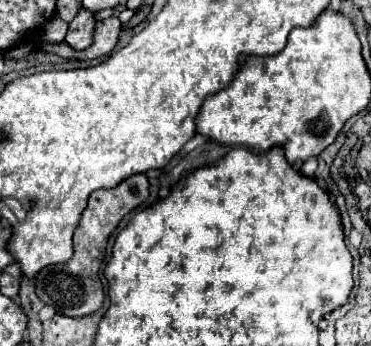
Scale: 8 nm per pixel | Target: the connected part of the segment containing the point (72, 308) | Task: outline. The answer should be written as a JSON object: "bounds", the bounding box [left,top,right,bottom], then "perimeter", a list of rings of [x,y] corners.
{"bounds":[35,174,149,316],"perimeter":[[[135,174],[123,180],[111,190],[95,190],[89,196],[87,208],[81,214],[81,220],[73,232],[73,258],[63,264],[53,264],[43,268],[35,278],[37,296],[63,316],[87,316],[101,308],[103,304],[103,286],[99,280],[99,266],[105,256],[105,246],[111,232],[119,226],[125,214],[135,210],[149,198],[149,180],[145,174]]]}

